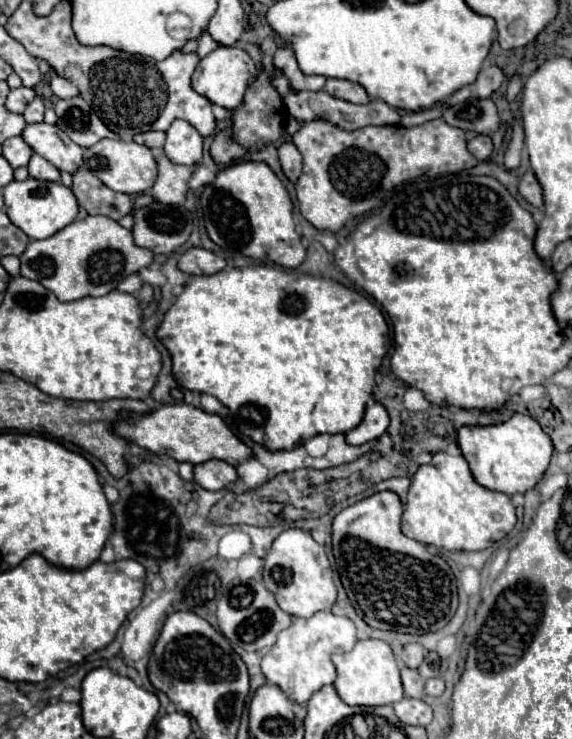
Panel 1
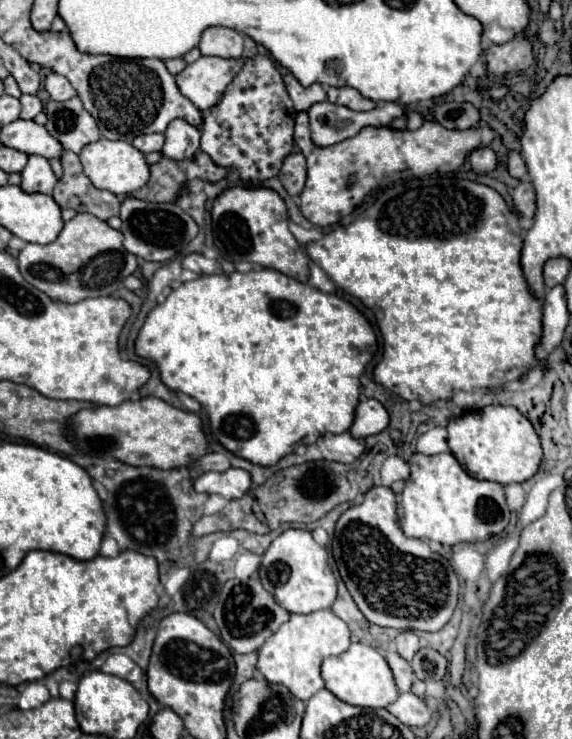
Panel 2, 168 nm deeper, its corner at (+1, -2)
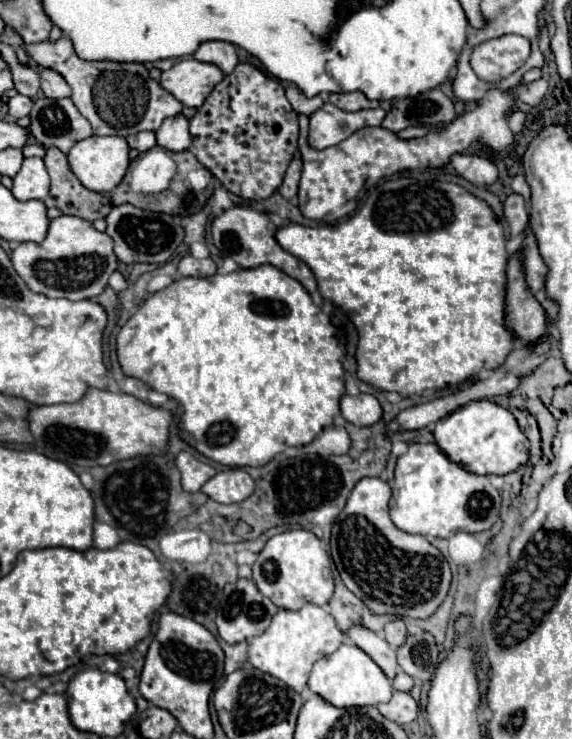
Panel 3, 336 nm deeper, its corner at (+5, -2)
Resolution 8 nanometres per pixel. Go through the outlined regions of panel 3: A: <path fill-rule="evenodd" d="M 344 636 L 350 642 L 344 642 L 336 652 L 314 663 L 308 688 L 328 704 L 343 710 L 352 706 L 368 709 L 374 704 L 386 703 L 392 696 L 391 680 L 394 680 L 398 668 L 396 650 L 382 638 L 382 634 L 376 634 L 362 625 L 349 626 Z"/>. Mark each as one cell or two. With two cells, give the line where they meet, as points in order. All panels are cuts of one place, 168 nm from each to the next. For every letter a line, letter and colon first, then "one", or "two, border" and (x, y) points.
A: two, border (349, 642), (357, 645), (390, 681)

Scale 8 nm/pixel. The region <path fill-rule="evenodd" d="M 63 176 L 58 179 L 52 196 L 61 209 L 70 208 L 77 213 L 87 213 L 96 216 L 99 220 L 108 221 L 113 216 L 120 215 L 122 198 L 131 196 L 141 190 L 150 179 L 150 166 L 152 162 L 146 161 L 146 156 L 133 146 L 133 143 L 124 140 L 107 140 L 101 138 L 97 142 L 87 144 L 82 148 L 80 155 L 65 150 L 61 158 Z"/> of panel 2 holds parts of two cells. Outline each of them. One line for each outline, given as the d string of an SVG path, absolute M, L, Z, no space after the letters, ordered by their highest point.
M101 138L97 142L87 144L79 155L83 172L88 176L95 188L108 190L120 198L131 196L141 190L150 179L152 162L146 161L146 156L133 146L133 143L124 140L107 140Z
M65 150L61 161L64 173L52 194L61 209L70 208L104 221L120 215L122 198L108 190L95 188L83 172L79 155Z

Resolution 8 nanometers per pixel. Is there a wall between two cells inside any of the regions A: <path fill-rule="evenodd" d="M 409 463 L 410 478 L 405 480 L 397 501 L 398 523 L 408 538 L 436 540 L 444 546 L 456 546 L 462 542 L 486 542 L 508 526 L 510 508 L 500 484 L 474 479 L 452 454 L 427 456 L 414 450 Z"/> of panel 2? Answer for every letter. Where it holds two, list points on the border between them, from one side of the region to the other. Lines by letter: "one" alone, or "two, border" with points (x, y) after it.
A: one

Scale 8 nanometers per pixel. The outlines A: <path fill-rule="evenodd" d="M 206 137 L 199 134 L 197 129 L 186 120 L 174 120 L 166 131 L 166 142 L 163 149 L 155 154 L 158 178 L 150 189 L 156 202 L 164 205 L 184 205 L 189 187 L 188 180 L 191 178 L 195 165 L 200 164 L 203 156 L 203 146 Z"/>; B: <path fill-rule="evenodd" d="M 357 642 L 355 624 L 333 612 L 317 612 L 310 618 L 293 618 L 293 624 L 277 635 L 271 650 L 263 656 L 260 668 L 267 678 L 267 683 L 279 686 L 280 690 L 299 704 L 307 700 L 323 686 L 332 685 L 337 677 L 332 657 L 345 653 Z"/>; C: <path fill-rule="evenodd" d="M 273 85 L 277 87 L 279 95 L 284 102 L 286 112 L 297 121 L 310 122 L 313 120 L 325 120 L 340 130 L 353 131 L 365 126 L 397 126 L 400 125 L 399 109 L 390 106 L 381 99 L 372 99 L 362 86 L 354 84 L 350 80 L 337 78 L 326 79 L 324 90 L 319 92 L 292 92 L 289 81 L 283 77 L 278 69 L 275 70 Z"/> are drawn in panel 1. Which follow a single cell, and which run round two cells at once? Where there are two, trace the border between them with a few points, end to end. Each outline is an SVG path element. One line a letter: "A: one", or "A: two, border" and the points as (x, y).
A: two, border (160, 151), (174, 163), (194, 166)
B: one
C: two, border (324, 91), (327, 91), (334, 97), (345, 99), (352, 103), (363, 104), (371, 98)

